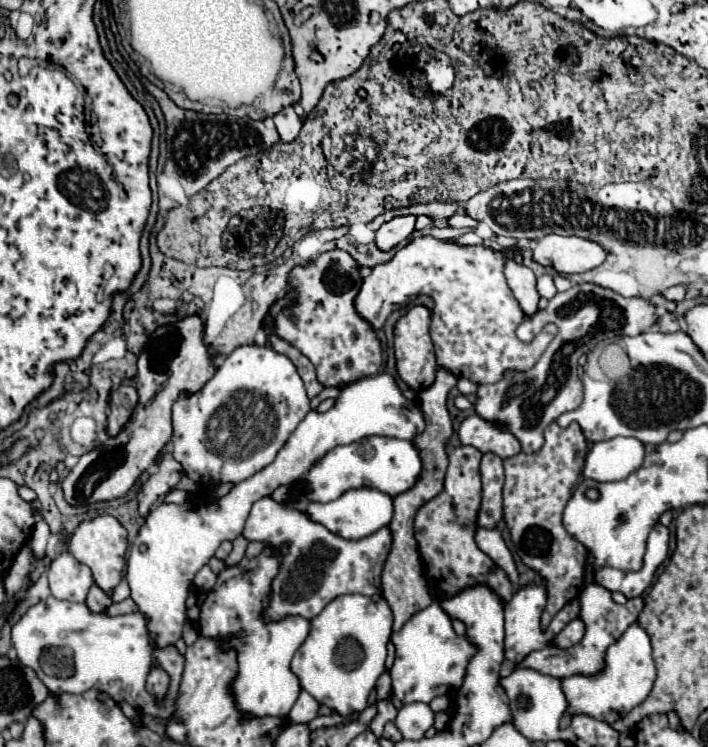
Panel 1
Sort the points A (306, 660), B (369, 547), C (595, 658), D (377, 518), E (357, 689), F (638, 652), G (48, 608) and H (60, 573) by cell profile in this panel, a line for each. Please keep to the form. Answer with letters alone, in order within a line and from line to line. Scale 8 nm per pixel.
A E
B
C
D
F
G
H

